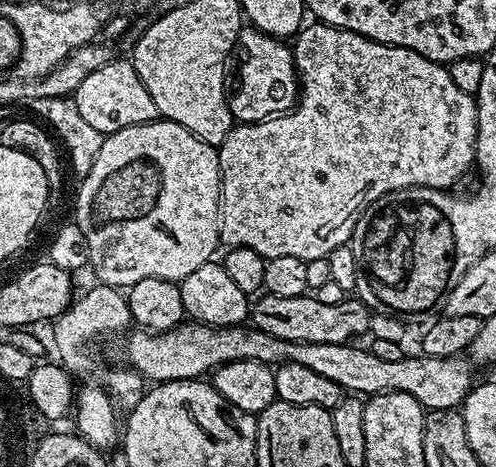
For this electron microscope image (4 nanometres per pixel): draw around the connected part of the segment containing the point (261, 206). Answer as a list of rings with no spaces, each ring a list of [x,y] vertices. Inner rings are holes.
[[[310,23],[298,30],[292,41],[294,66],[300,74],[300,96],[289,113],[269,117],[266,121],[251,121],[235,124],[228,139],[217,146],[218,162],[222,172],[222,207],[220,210],[220,241],[226,247],[248,247],[267,259],[280,255],[292,255],[301,261],[327,257],[336,247],[347,244],[359,215],[368,204],[368,199],[395,193],[398,189],[428,187],[449,190],[462,177],[466,168],[475,164],[474,148],[478,138],[478,102],[473,96],[460,91],[452,81],[445,64],[429,61],[414,49],[399,45],[385,45],[367,37],[356,35],[347,29],[331,25]]]

